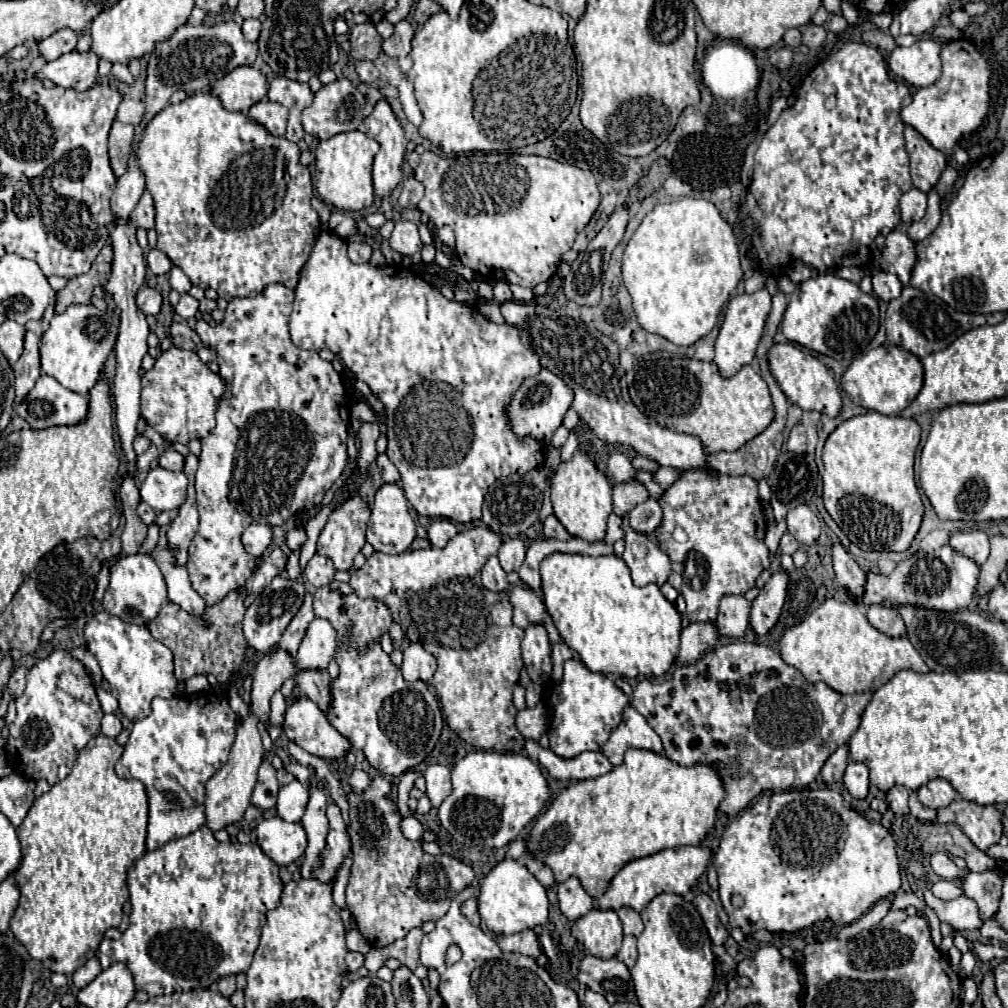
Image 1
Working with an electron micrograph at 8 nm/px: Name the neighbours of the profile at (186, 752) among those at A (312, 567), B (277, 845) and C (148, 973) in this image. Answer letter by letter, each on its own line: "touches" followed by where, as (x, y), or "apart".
A: apart
B: apart
C: touches (176, 838)

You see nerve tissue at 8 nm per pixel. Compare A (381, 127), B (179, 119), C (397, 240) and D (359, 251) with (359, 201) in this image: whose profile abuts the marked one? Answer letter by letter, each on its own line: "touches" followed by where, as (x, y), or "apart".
A: touches (374, 159)
B: touches (313, 183)
C: apart
D: apart

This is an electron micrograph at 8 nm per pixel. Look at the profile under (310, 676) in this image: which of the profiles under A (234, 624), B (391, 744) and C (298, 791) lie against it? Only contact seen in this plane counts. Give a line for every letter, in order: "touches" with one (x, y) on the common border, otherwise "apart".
A: apart
B: touches (330, 695)
C: apart

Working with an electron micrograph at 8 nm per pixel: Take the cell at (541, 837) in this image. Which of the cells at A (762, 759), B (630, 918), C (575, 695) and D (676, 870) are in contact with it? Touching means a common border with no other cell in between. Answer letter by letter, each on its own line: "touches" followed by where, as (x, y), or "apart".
A: touches (705, 765)
B: apart
C: apart
D: touches (641, 858)

